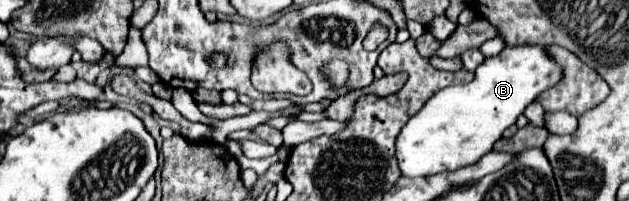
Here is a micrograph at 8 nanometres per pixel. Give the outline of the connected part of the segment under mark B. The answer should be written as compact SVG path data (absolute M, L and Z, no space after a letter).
M541 45L505 47L499 55L477 67L475 79L467 85L441 89L403 127L397 137L397 161L405 177L429 177L443 171L457 171L473 165L489 153L503 131L533 103L539 93L563 77L561 65Z

